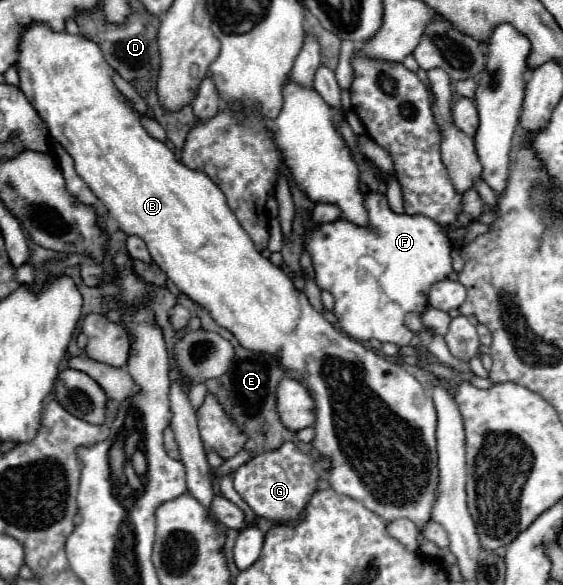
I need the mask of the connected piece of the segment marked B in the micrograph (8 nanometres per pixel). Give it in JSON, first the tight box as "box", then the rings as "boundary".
{"box":[16,22,438,528],"boundary":[[[32,22],[20,36],[16,72],[20,90],[46,122],[52,140],[72,156],[78,176],[96,198],[102,200],[120,230],[140,236],[152,260],[176,288],[206,308],[244,348],[274,354],[286,370],[302,374],[316,400],[316,436],[312,444],[318,454],[328,456],[334,464],[328,472],[330,486],[342,496],[360,500],[386,522],[406,516],[422,528],[430,518],[438,484],[436,410],[428,390],[400,364],[380,358],[342,330],[336,330],[310,306],[306,294],[294,286],[288,274],[254,248],[250,236],[228,208],[224,192],[204,172],[190,170],[176,160],[174,152],[164,142],[148,136],[132,100],[114,86],[114,70],[104,62],[104,54],[96,42],[82,34],[70,34],[66,30],[56,32],[44,22]]]}

